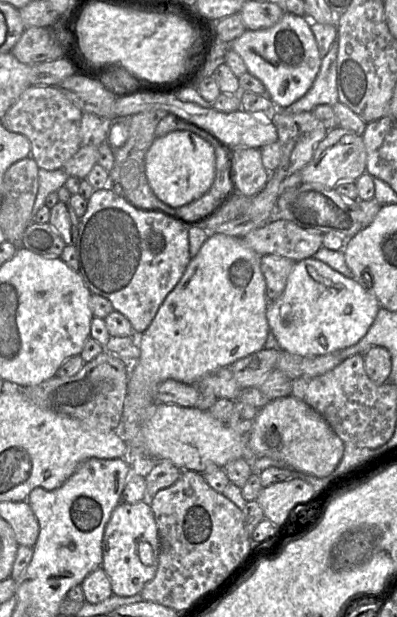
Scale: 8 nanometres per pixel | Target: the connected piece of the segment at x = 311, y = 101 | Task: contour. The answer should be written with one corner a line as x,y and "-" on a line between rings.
335,41
329,52
323,57
319,72
305,95
300,99
281,109
284,113
297,114
300,112
310,112
316,106
325,104
333,106
338,99
337,90
337,55
338,42

